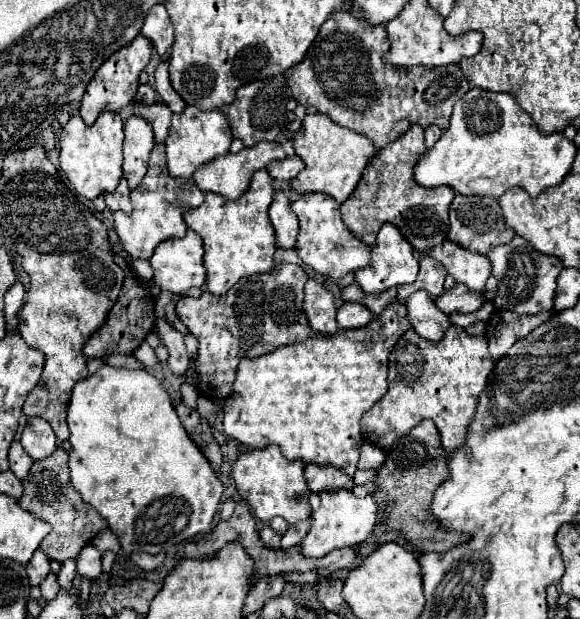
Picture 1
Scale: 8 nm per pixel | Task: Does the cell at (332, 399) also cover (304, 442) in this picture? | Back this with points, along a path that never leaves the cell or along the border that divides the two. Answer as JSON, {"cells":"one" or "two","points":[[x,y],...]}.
{"cells":"one","points":[[313,411]]}

